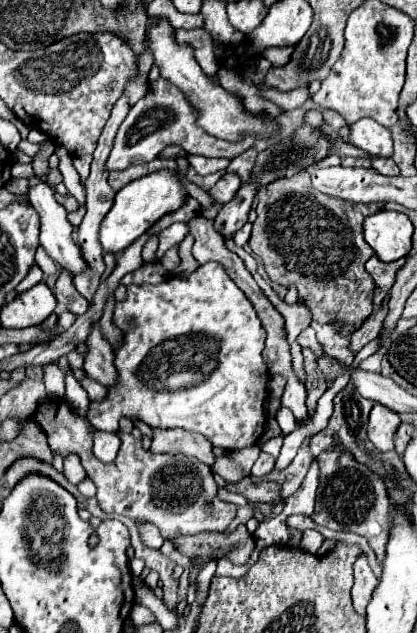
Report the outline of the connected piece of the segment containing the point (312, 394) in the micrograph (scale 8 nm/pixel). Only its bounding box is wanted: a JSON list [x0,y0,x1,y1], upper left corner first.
[303,348,327,414]

